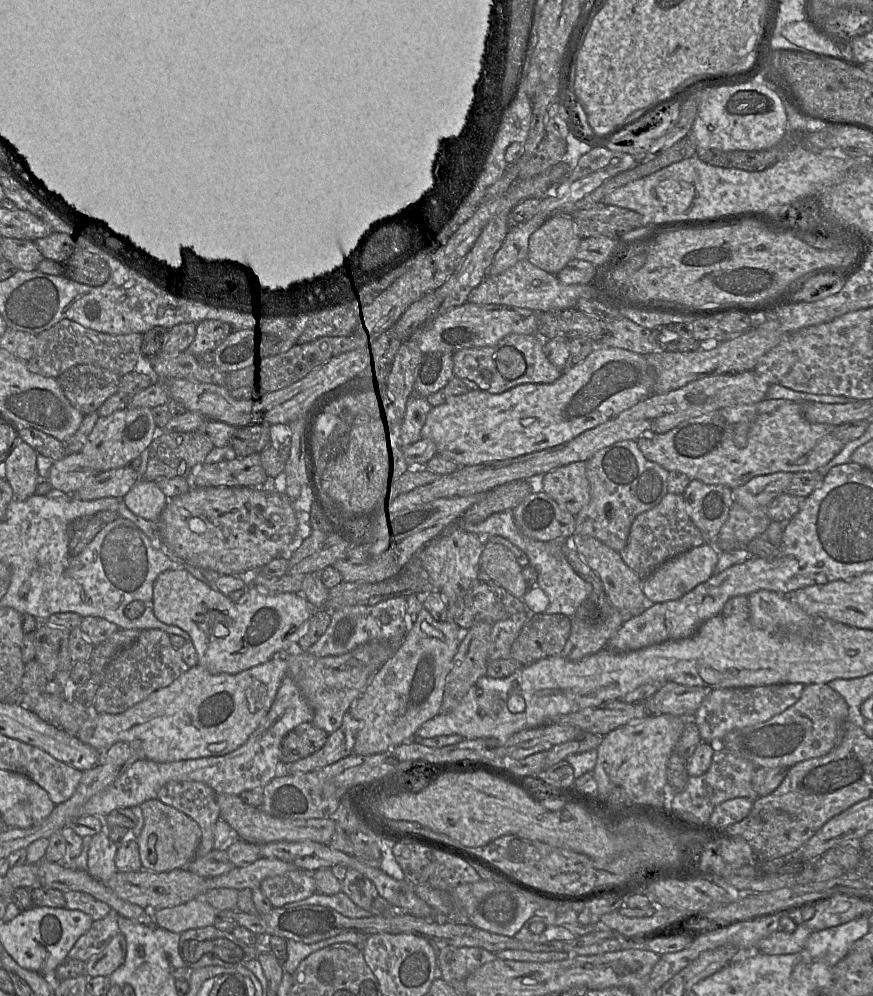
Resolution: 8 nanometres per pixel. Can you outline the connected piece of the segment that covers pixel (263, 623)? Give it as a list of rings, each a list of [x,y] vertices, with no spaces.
[[[184,569],[166,570],[157,577],[153,585],[152,608],[159,621],[177,626],[189,634],[198,654],[198,664],[212,674],[238,674],[275,656],[289,654],[296,648],[315,611],[301,593],[264,595],[253,586],[247,586],[239,601],[233,602]]]

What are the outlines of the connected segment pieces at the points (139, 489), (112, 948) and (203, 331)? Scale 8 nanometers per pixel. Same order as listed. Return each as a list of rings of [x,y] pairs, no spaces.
[[[155,481],[136,482],[124,497],[125,505],[133,514],[149,521],[158,521],[167,502]]]
[[[119,932],[109,941],[103,951],[85,962],[86,975],[88,977],[109,977],[125,962],[126,951],[126,939]]]
[[[204,320],[197,324],[194,340],[187,351],[196,357],[214,351],[231,329],[229,324],[220,320]]]

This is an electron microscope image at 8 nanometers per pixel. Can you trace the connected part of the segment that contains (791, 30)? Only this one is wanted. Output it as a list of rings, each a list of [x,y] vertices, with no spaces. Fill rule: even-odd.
[[[804,20],[788,24],[783,28],[782,36],[794,45],[820,55],[842,54],[834,42],[828,37],[816,33]]]

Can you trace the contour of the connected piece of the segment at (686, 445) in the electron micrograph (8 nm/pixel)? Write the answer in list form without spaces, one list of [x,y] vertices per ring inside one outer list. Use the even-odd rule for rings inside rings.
[[[765,398],[762,401],[753,403],[753,404],[741,404],[741,405],[736,405],[736,406],[731,406],[731,407],[726,407],[726,408],[722,408],[719,410],[715,410],[713,412],[709,412],[700,416],[696,416],[696,417],[692,417],[689,419],[686,419],[684,421],[682,421],[680,424],[678,424],[676,427],[674,427],[673,429],[669,430],[668,432],[665,433],[653,433],[653,432],[646,432],[645,434],[643,434],[640,438],[638,438],[636,441],[638,443],[638,446],[641,450],[641,452],[643,453],[643,455],[650,461],[655,462],[659,465],[661,465],[663,468],[665,468],[667,471],[671,472],[671,471],[679,471],[681,473],[684,473],[685,475],[688,476],[688,478],[690,480],[696,479],[699,480],[705,484],[709,484],[709,485],[725,485],[730,487],[731,489],[734,489],[736,487],[739,487],[745,483],[747,483],[749,480],[751,480],[753,477],[755,476],[759,476],[759,475],[766,475],[766,474],[772,474],[775,472],[792,472],[792,473],[796,473],[796,472],[811,472],[811,471],[816,471],[819,468],[825,466],[826,464],[828,464],[844,447],[845,443],[842,442],[840,439],[836,438],[833,435],[833,429],[836,426],[831,426],[828,424],[824,424],[824,423],[812,423],[809,422],[803,415],[802,412],[802,406],[801,403],[799,402],[795,402],[792,400],[786,400],[786,399],[772,399],[772,398]]]

